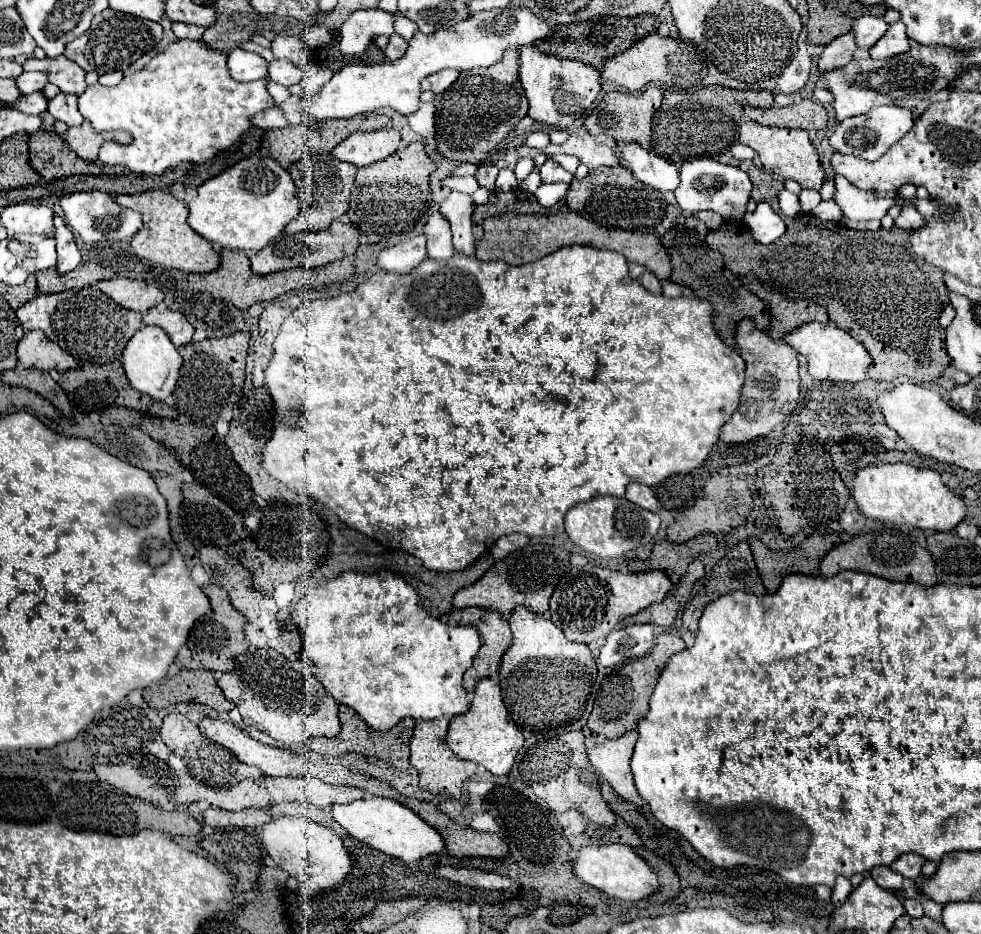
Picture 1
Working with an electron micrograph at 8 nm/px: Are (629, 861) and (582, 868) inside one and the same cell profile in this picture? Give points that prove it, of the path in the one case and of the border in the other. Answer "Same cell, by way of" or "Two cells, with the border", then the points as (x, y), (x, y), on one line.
Same cell, by way of (605, 862)

